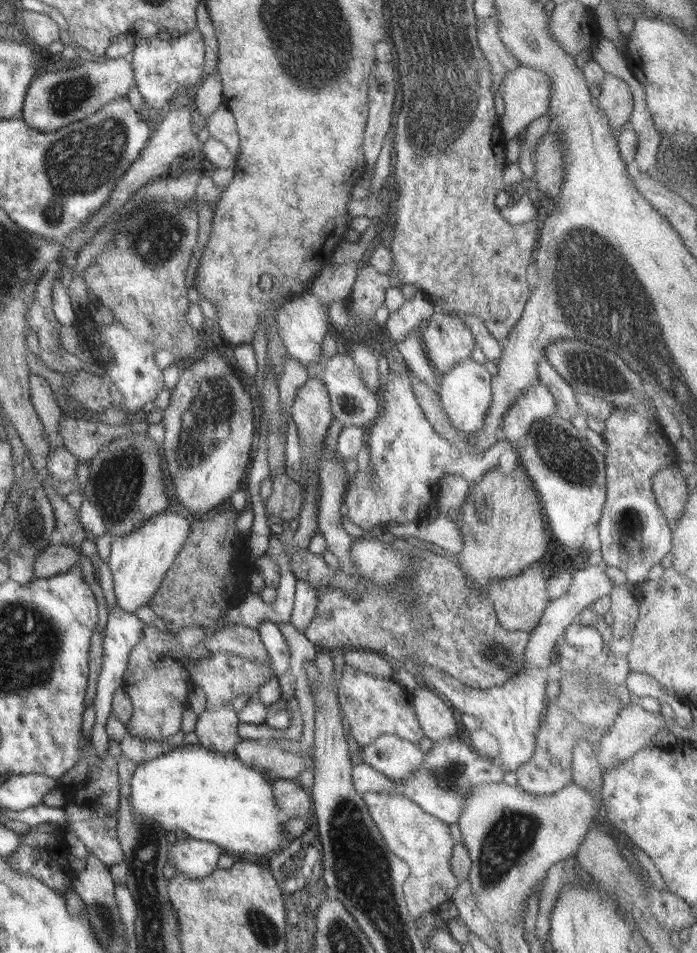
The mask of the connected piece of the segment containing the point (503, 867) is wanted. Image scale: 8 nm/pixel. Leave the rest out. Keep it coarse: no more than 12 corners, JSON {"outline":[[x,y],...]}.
{"outline":[[574,782],[471,788],[457,823],[478,909],[514,925],[598,819]]}

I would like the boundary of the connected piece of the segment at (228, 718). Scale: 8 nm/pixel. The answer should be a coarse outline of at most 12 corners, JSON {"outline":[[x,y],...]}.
{"outline":[[230,700],[208,704],[194,729],[199,745],[235,753],[242,739]]}

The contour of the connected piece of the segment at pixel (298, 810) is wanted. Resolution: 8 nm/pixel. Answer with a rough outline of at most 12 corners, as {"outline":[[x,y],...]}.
{"outline":[[297,780],[272,782],[279,818],[300,818],[312,806]]}

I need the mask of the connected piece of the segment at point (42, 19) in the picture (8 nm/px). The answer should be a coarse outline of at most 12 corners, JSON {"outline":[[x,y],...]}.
{"outline":[[17,11],[22,28],[38,46],[60,40],[60,26],[47,12]]}

